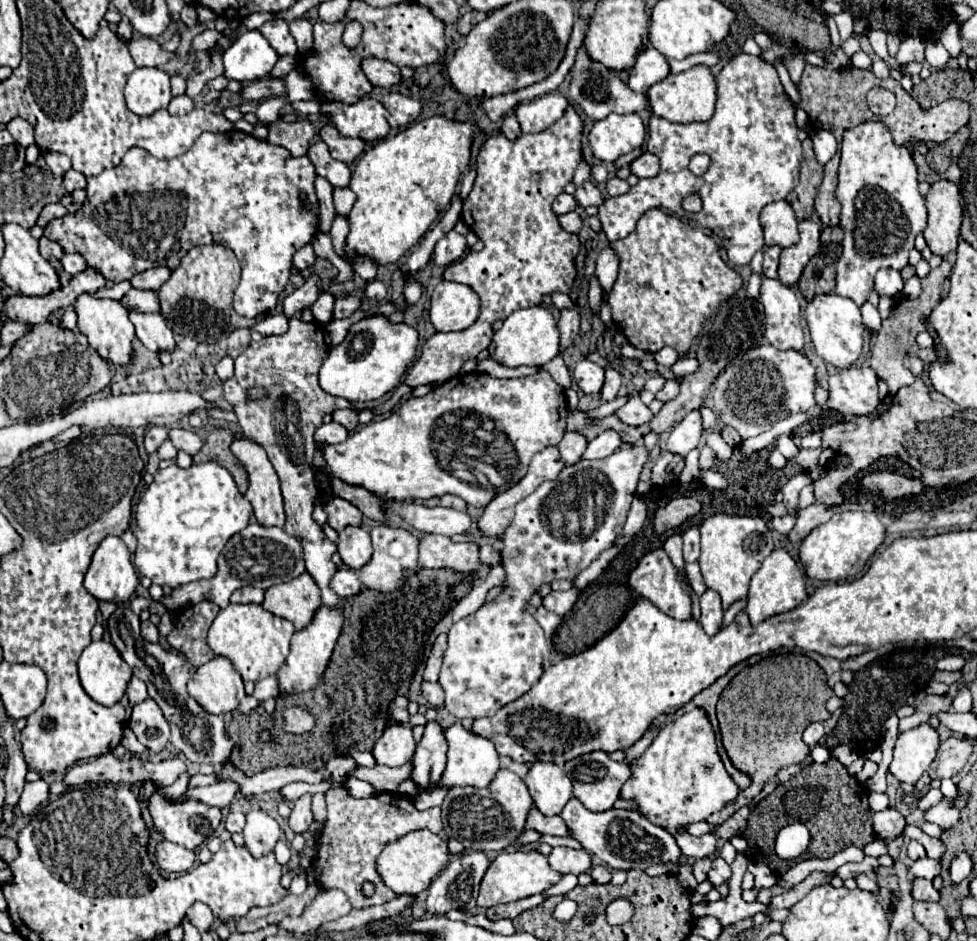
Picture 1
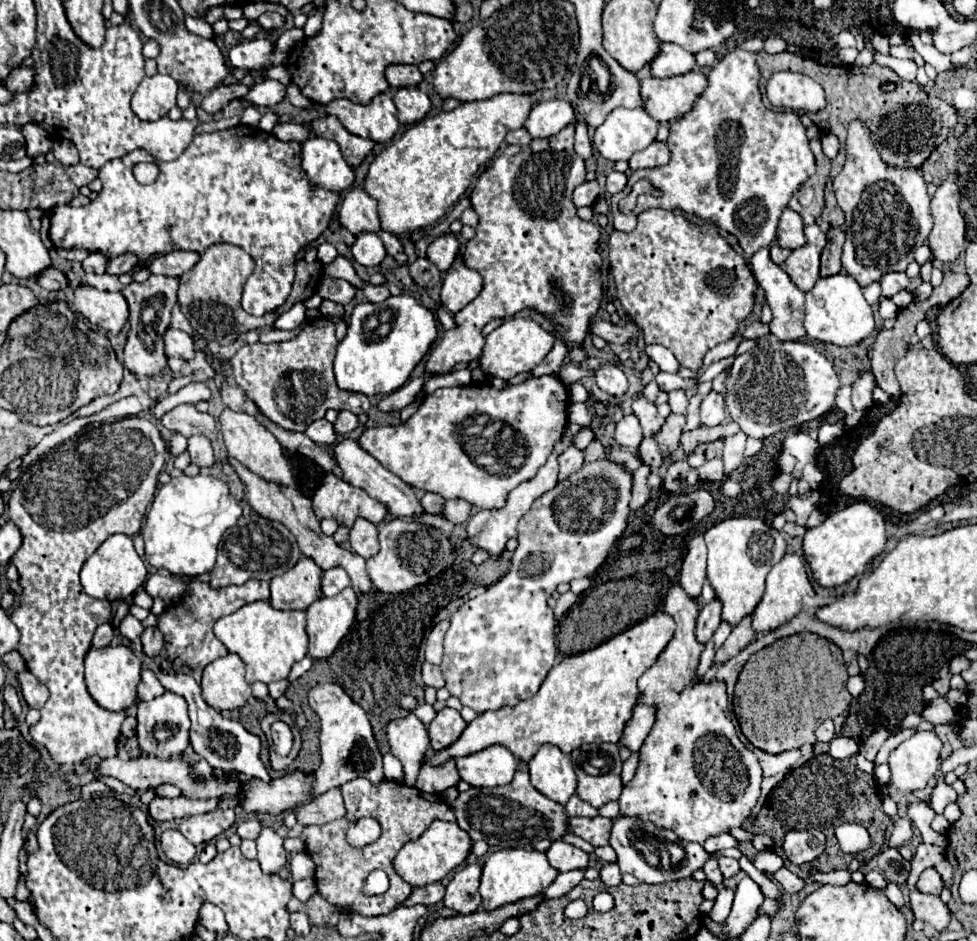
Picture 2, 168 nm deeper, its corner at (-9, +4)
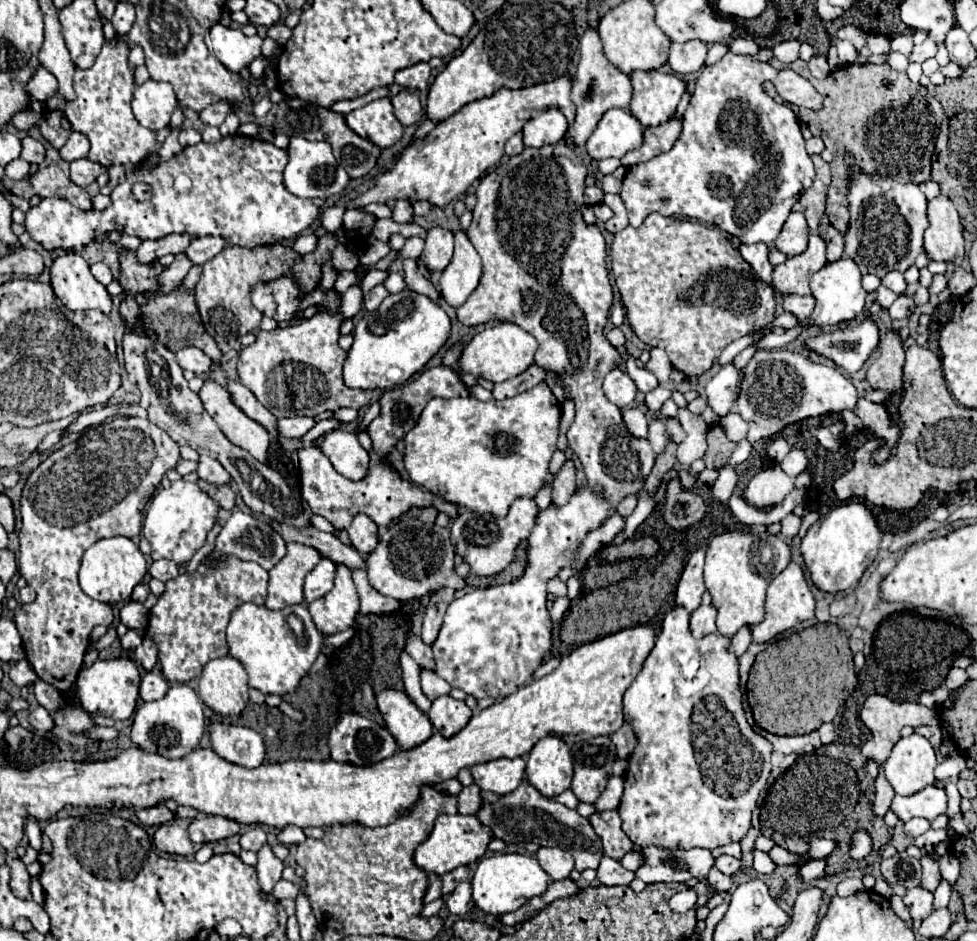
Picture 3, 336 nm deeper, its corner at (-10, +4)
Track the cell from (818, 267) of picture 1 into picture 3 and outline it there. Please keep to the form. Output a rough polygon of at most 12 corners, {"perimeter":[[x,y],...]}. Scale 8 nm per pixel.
{"perimeter":[[826,226],[824,242],[828,260],[840,260],[844,254],[844,236]]}

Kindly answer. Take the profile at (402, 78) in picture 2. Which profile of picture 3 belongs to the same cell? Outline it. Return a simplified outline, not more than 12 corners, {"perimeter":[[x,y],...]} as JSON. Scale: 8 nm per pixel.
{"perimeter":[[426,62],[408,66],[396,74],[396,84],[424,92],[430,84]]}

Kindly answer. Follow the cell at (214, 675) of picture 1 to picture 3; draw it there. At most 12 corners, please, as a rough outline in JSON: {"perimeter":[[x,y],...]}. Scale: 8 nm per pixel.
{"perimeter":[[232,656],[210,660],[198,694],[216,714],[248,702],[248,674]]}

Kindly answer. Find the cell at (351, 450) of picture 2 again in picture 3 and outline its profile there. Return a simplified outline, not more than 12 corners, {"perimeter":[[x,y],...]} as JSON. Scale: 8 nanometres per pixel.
{"perimeter":[[336,428],[320,450],[342,476],[362,480],[368,452]]}

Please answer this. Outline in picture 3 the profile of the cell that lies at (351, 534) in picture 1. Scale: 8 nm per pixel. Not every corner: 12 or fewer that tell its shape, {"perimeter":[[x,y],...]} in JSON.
{"perimeter":[[358,514],[348,528],[360,554],[374,552],[378,528],[372,518]]}

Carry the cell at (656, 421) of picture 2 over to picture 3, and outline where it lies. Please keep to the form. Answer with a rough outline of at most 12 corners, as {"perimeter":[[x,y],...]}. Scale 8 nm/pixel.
{"perimeter":[[654,418],[648,428],[648,440],[656,454],[668,444],[666,424]]}

